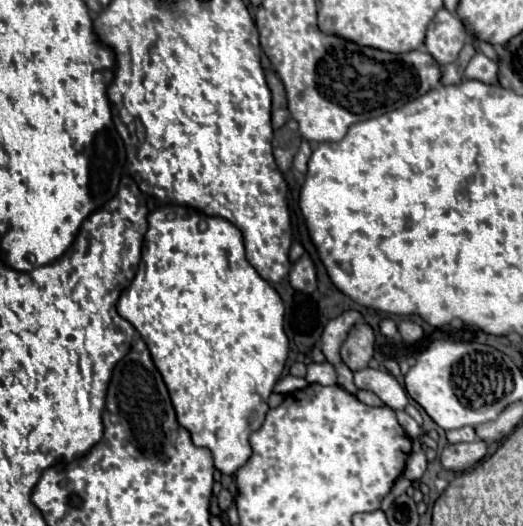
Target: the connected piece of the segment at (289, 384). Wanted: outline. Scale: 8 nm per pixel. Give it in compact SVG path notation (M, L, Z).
M287 375L285 379L281 379L277 385L275 385L274 393L293 393L293 391L299 391L299 389L305 389L309 383L303 379L303 377L293 377L293 375Z

